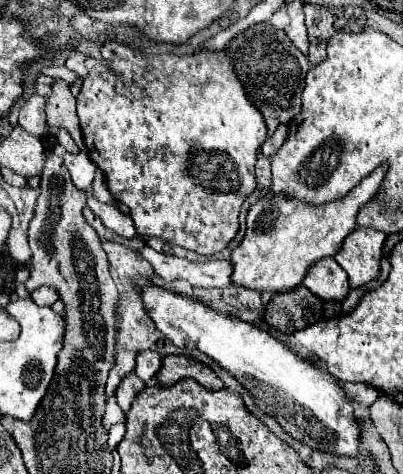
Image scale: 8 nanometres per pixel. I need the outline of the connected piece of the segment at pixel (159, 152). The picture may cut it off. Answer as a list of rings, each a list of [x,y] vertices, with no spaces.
[[[106,42],[102,46],[102,60],[96,62],[86,76],[82,90],[78,94],[78,118],[80,128],[84,134],[84,144],[88,148],[90,160],[104,172],[106,184],[114,200],[130,208],[132,220],[136,224],[136,230],[140,236],[150,238],[156,236],[160,240],[166,240],[170,244],[182,246],[186,250],[194,250],[202,256],[212,256],[222,252],[228,242],[238,232],[238,214],[244,200],[254,192],[256,180],[254,180],[254,164],[260,144],[266,140],[266,124],[262,120],[262,114],[250,104],[250,100],[244,94],[244,88],[240,80],[232,74],[230,60],[224,52],[200,52],[196,50],[190,56],[172,56],[172,54],[158,54],[158,56],[146,56],[140,52],[130,50],[128,46],[122,46],[118,42]]]

